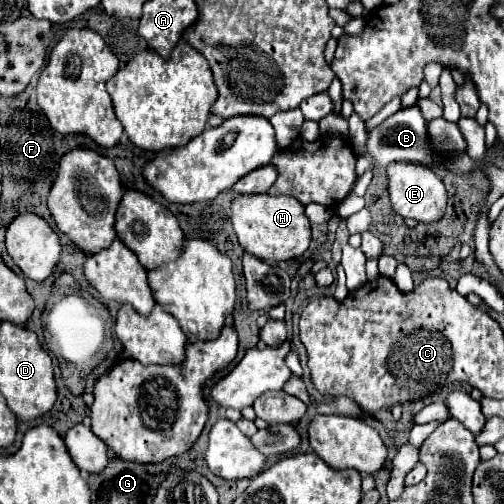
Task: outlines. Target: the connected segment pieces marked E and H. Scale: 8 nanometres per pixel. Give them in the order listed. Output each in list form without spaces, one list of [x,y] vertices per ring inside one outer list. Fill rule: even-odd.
[[[391,163],[387,167],[389,175],[389,195],[391,205],[397,215],[411,217],[419,223],[435,223],[443,217],[445,205],[447,205],[447,189],[429,167],[417,165],[417,163]]]
[[[235,195],[231,205],[231,221],[237,233],[239,245],[257,259],[271,259],[271,261],[291,261],[301,257],[309,243],[311,243],[311,223],[305,217],[305,207],[295,197],[285,195]]]

